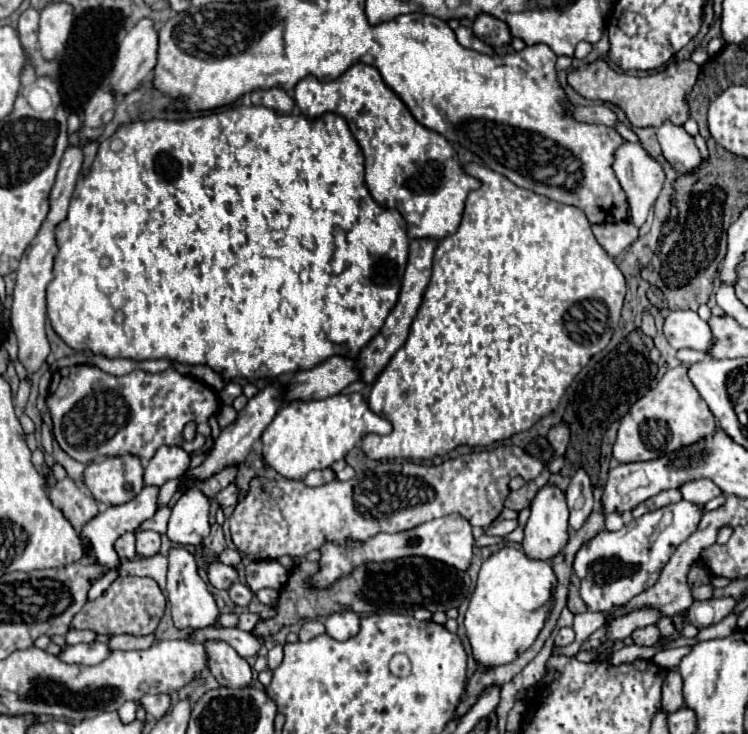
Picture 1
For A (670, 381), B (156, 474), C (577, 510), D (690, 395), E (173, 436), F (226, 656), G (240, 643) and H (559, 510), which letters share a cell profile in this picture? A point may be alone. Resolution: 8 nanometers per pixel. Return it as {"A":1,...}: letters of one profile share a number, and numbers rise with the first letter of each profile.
{"A":1,"B":2,"C":3,"D":1,"E":4,"F":5,"G":6,"H":7}

